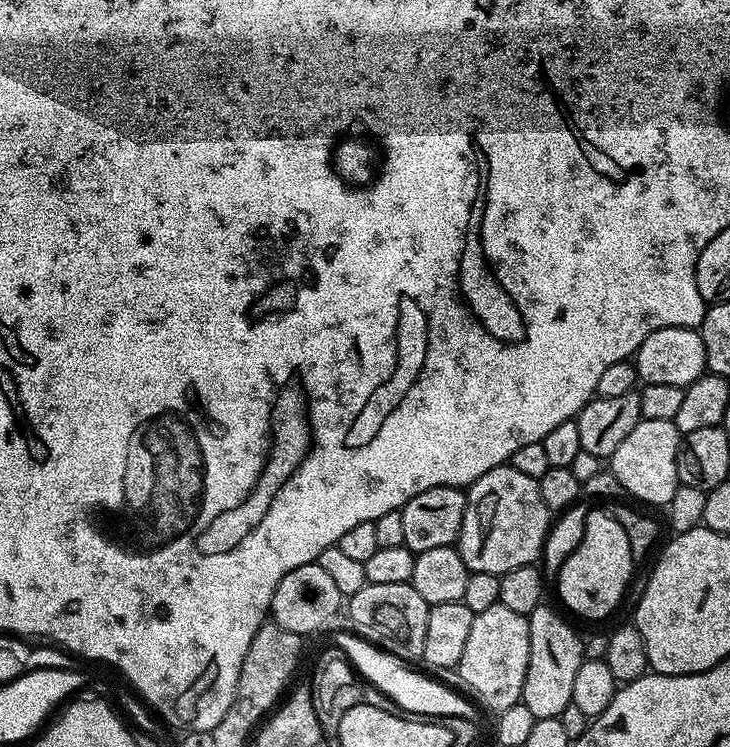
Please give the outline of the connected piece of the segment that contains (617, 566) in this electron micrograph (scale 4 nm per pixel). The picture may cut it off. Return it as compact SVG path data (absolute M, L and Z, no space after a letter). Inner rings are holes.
M592 508L585 514L581 541L555 573L556 592L574 615L585 616L588 620L600 620L619 606L632 580L632 567L634 561L626 531L608 510Z

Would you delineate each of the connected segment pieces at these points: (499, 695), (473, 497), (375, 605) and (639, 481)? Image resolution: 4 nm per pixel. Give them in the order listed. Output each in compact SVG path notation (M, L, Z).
M498 603L490 606L490 610L482 610L473 615L458 673L460 672L461 678L464 679L465 686L473 692L471 695L481 705L484 703L492 714L499 714L510 710L510 706L521 703L529 658L528 617L514 614L514 610Z
M511 463L499 464L497 468L491 468L486 474L482 474L482 478L473 482L466 495L468 501L462 518L458 547L462 562L466 562L469 572L501 577L518 566L536 564L541 559L550 529L550 513L546 502L542 502L539 480L522 474L522 470L514 470Z
M368 583L362 586L362 590L358 590L358 594L349 596L346 600L346 612L348 608L355 635L405 662L416 662L412 660L419 661L423 657L429 607L411 583L390 586Z
M641 418L634 430L630 430L630 434L618 442L618 450L614 450L610 458L610 469L629 497L632 495L644 504L660 506L666 506L670 498L674 498L674 490L680 484L676 459L681 439L681 432L673 421Z

